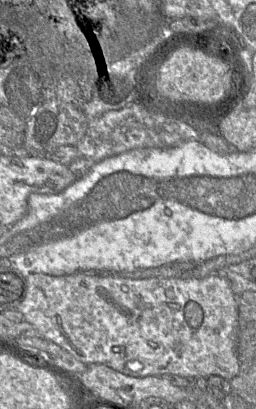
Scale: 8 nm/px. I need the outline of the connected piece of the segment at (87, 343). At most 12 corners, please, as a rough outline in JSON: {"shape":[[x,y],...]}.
{"shape":[[33,273],[17,310],[86,365],[220,376],[238,297],[219,274]]}

